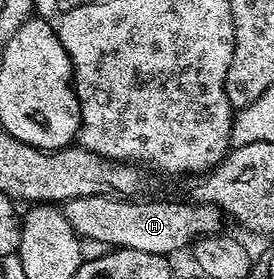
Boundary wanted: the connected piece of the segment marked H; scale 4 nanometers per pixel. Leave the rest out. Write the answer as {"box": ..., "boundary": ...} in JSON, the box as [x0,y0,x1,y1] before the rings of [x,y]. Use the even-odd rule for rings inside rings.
{"box":[62,195,225,257],"boundary":[[[113,195],[73,198],[62,205],[69,226],[84,241],[96,240],[112,249],[145,250],[149,254],[170,257],[186,244],[194,245],[200,238],[211,238],[225,223],[225,217],[211,204],[177,204],[171,200],[143,200]],[[198,236],[203,236],[199,237]],[[195,240],[195,241],[194,241]]]}

